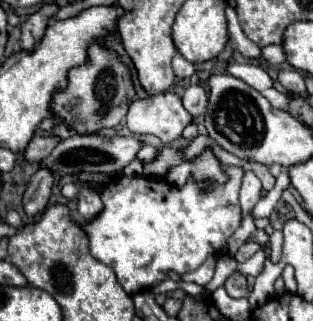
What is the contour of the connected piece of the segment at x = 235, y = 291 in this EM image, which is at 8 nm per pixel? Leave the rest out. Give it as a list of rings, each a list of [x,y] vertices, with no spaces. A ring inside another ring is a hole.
[[[235,272],[227,278],[225,282],[225,290],[231,298],[247,298],[247,280],[243,274]]]

